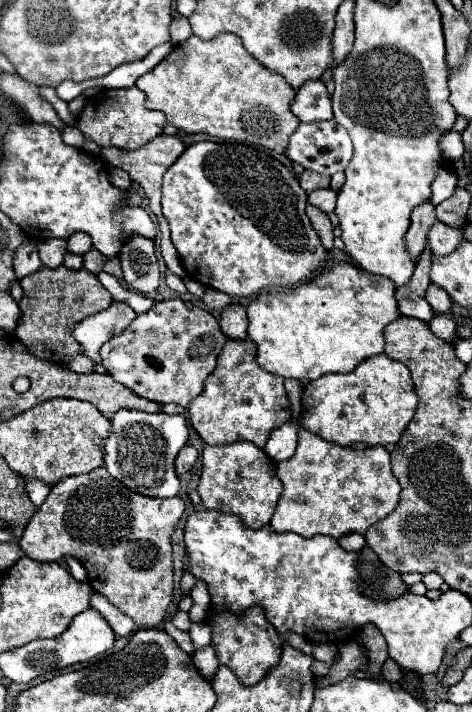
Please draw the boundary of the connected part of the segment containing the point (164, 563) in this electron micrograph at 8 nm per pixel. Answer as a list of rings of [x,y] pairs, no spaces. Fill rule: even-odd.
[[[101,466],[89,474],[71,476],[55,484],[29,520],[23,536],[21,550],[37,562],[59,562],[67,556],[77,558],[87,570],[87,582],[97,594],[103,594],[123,614],[133,618],[141,628],[155,628],[165,618],[173,596],[173,560],[171,560],[171,534],[185,510],[179,496],[173,498],[147,498],[127,490],[119,480]]]

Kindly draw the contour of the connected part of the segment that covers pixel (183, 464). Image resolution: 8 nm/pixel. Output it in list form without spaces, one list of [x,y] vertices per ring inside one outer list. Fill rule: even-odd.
[[[185,446],[175,458],[175,472],[181,476],[183,472],[191,470],[191,466],[195,464],[197,458],[199,458],[199,452],[193,446]]]

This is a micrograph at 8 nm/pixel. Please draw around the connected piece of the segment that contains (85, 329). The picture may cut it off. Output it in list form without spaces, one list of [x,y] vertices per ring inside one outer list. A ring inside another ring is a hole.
[[[113,302],[107,310],[93,314],[79,322],[73,330],[73,336],[81,342],[83,354],[99,362],[99,348],[113,336],[121,334],[137,314],[123,302]]]

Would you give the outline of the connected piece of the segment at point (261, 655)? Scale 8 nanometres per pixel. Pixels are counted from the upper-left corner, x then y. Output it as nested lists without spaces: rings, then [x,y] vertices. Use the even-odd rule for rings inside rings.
[[[249,608],[241,614],[215,614],[209,612],[207,624],[213,628],[213,646],[221,664],[225,664],[233,674],[245,684],[257,684],[269,668],[273,668],[281,658],[281,636],[275,632],[273,624],[265,618],[265,612],[259,608]]]

